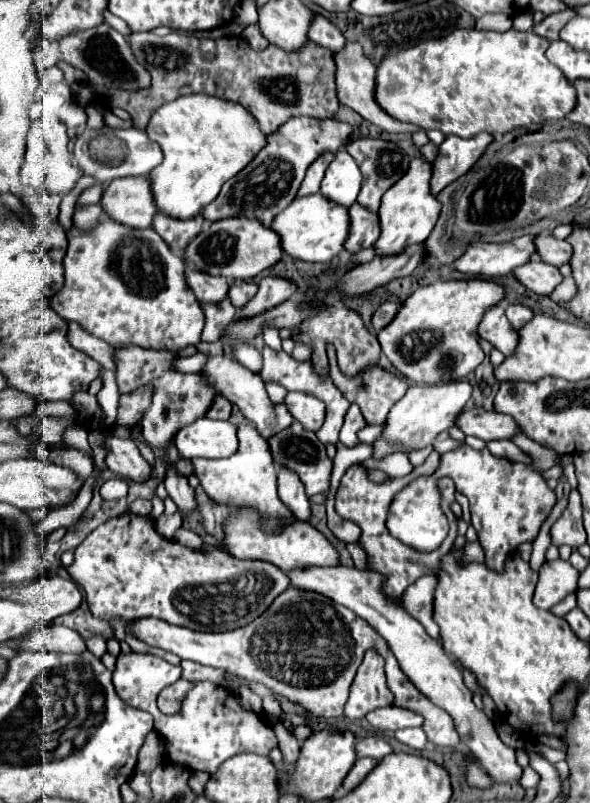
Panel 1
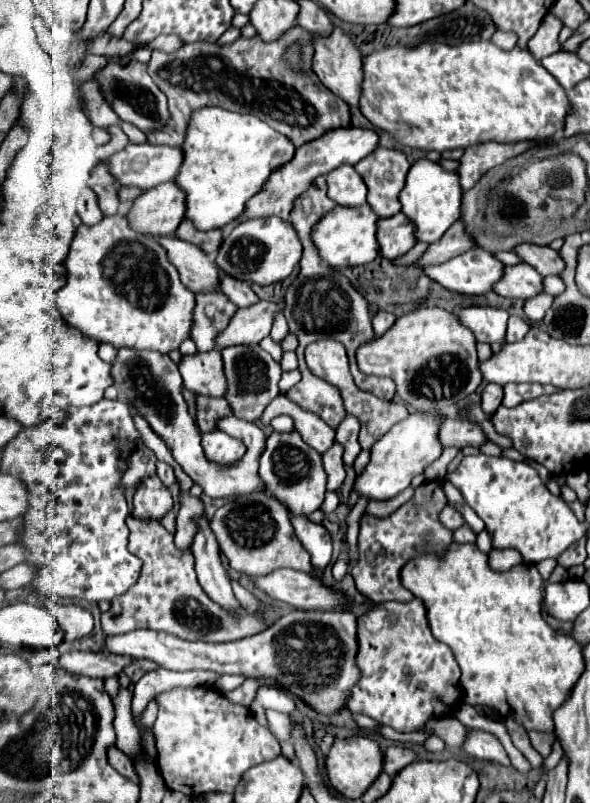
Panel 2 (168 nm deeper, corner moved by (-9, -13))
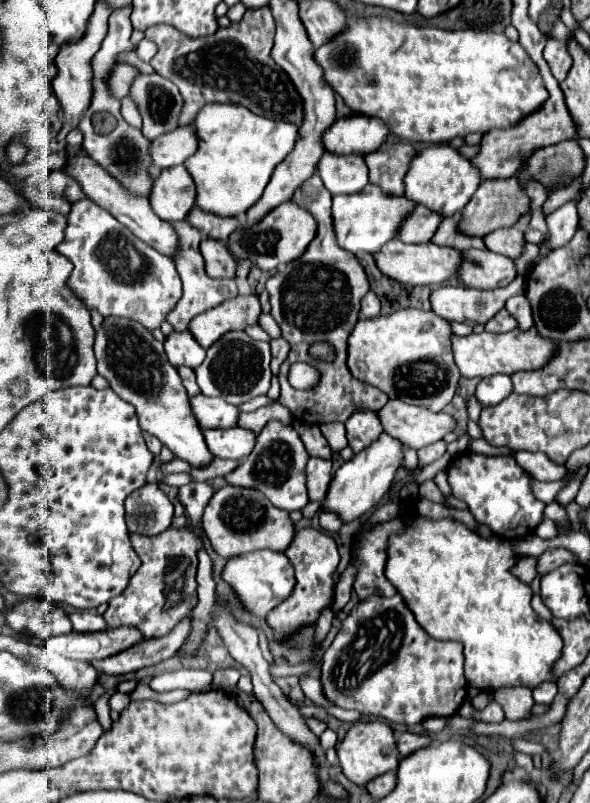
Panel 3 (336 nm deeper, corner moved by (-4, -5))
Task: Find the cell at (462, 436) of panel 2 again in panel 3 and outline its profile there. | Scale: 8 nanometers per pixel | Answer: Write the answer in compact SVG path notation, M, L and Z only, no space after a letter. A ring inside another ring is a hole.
M391 400L379 410L383 430L413 450L443 440L445 434L455 432L457 422L453 416L443 412L429 412L421 406L409 406L399 400Z

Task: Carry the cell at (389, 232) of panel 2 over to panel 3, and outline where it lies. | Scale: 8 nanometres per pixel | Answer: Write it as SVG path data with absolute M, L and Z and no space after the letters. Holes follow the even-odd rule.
M417 206L417 208L405 218L405 222L399 226L397 238L399 238L401 242L407 242L407 244L429 242L439 222L441 222L441 216L437 216L435 212L429 212L427 208Z

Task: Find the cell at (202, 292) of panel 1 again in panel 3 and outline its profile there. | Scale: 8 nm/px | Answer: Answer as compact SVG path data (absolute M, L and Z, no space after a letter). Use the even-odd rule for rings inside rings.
M73 156L69 158L69 164L67 164L67 172L83 186L83 192L97 204L101 204L103 208L109 208L109 212L121 220L121 224L125 224L133 234L137 234L137 238L141 238L143 242L147 242L151 248L155 248L157 252L169 256L169 258L175 258L175 254L179 252L181 248L181 242L179 242L179 236L175 232L175 228L157 218L155 212L151 210L149 206L149 200L141 194L133 194L129 192L117 178L113 178L109 172L105 172L93 158L89 156Z

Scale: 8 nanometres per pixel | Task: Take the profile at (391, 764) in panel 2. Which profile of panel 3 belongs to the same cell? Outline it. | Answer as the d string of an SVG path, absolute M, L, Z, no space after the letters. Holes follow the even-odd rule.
M405 732L405 734L401 734L401 736L397 738L397 750L399 750L399 756L405 758L405 756L409 756L411 752L429 746L429 742L431 742L429 736L417 736L417 734Z

